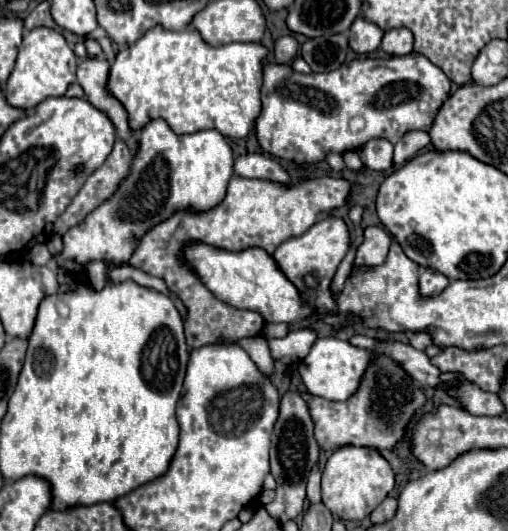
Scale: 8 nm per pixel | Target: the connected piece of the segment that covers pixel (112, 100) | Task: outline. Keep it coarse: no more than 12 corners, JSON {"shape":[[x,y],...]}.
{"shape":[[85,58],[77,82],[95,108],[109,114],[135,156],[137,132],[123,104],[107,90],[109,62]]}

